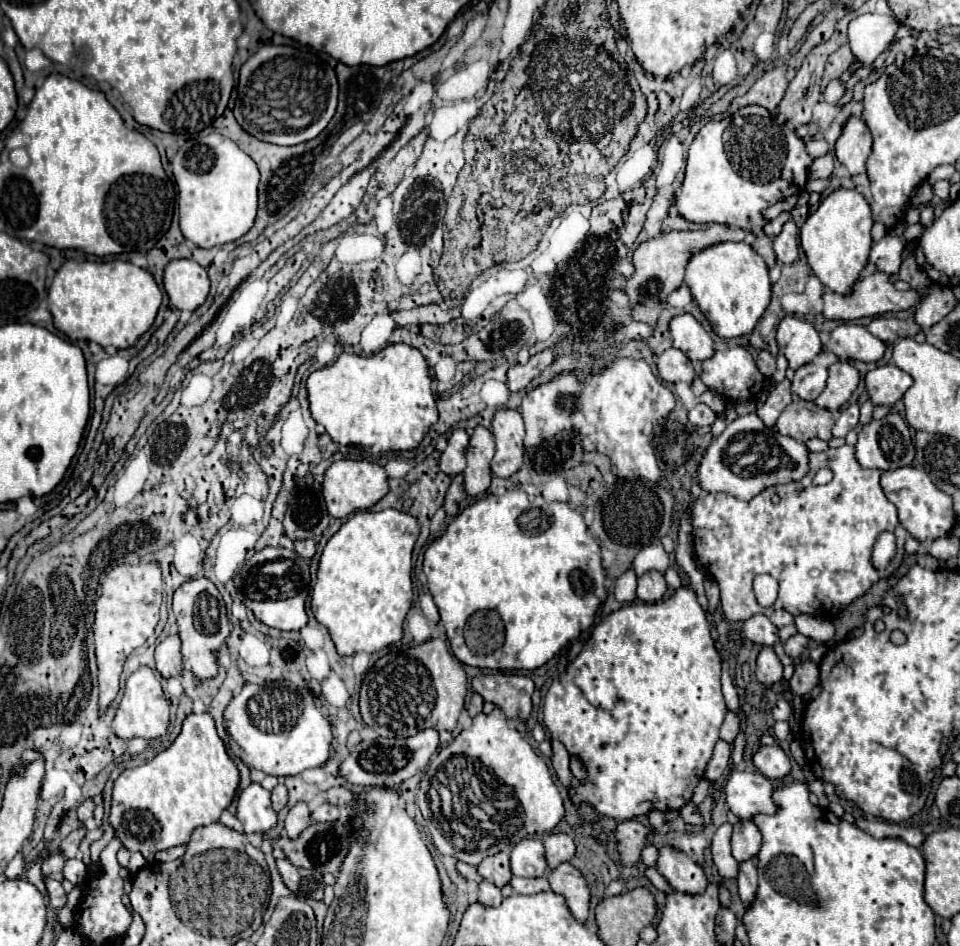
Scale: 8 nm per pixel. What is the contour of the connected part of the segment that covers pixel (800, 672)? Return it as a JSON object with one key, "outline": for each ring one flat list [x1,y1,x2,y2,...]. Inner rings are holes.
{"outline":[[809,658,803,662,795,664,795,674,791,676,789,684,795,694,805,698,805,694,817,684,817,674,819,674,819,664,811,662]]}

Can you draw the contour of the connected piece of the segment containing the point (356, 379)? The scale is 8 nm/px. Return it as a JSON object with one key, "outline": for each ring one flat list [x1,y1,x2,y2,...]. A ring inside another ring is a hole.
{"outline":[[389,344,373,356,341,352,339,358,309,374,309,410,337,444,367,446,373,452,413,450,439,418,429,366,419,350]]}

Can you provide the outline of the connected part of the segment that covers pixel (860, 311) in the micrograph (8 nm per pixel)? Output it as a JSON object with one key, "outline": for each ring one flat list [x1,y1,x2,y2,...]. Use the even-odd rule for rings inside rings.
{"outline":[[875,272,871,276,859,278,849,294,837,294,831,290,823,292,823,316,827,320,857,320,857,318,865,318,865,316,879,316,885,312,897,312,897,310,907,310,911,308,917,300,919,300,921,292,917,290,897,290,891,282,889,282,889,274,883,272]]}

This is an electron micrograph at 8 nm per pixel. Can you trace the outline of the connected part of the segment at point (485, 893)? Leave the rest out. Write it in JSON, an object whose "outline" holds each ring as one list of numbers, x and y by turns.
{"outline":[[483,880,479,884,479,896,477,900,485,906,499,906,501,904,501,888,491,884,489,880]]}

